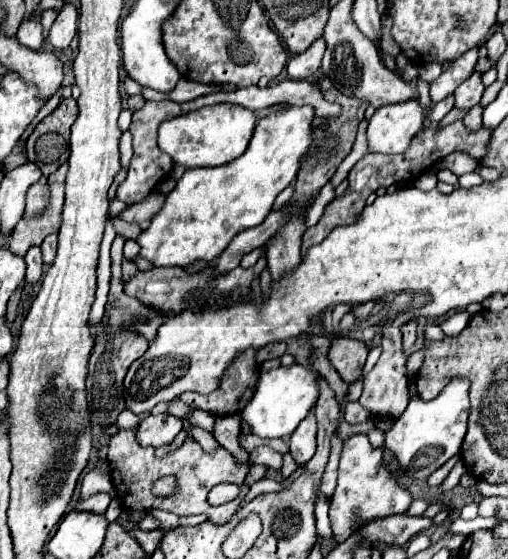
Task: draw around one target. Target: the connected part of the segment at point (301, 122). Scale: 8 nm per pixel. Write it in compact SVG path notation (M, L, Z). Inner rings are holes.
M291 106L289 110L277 110L269 114L267 118L259 120L255 134L249 142L249 148L243 156L237 160L217 166L217 168L193 168L185 170L183 178L177 182L177 186L167 194L163 208L151 218L151 226L139 234L137 242L141 246L139 256L149 260L153 266L179 266L187 268L195 260L213 262L231 242L233 236L237 236L243 230L249 230L253 226L259 226L267 214L271 212L271 206L281 190L285 190L289 184L293 184L297 176L297 168L301 166L301 158L311 146L311 120L313 120L313 108L309 106Z

